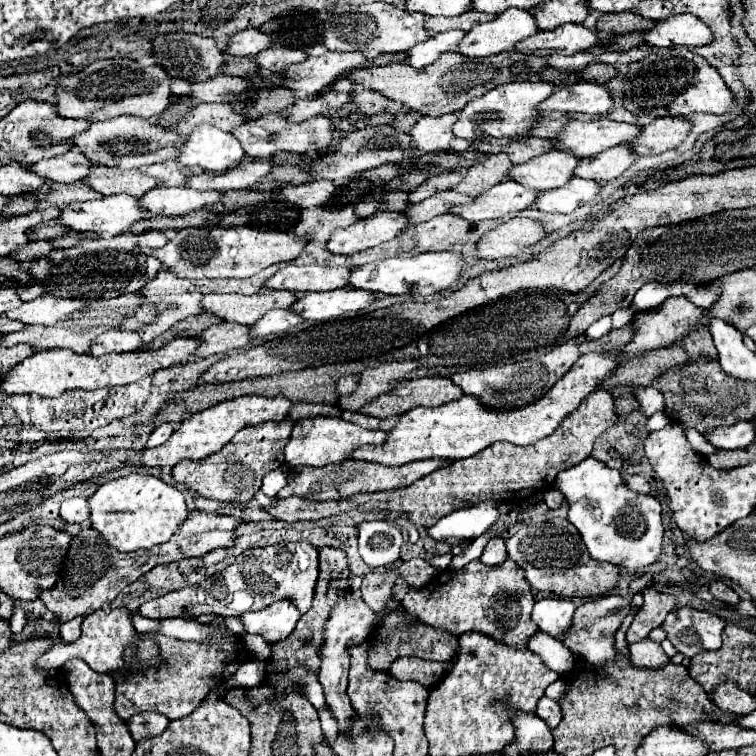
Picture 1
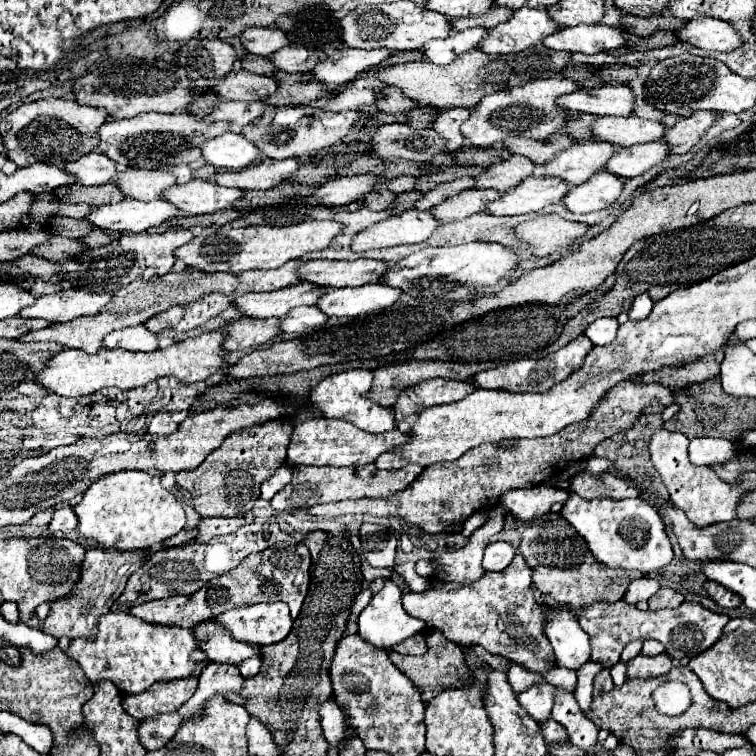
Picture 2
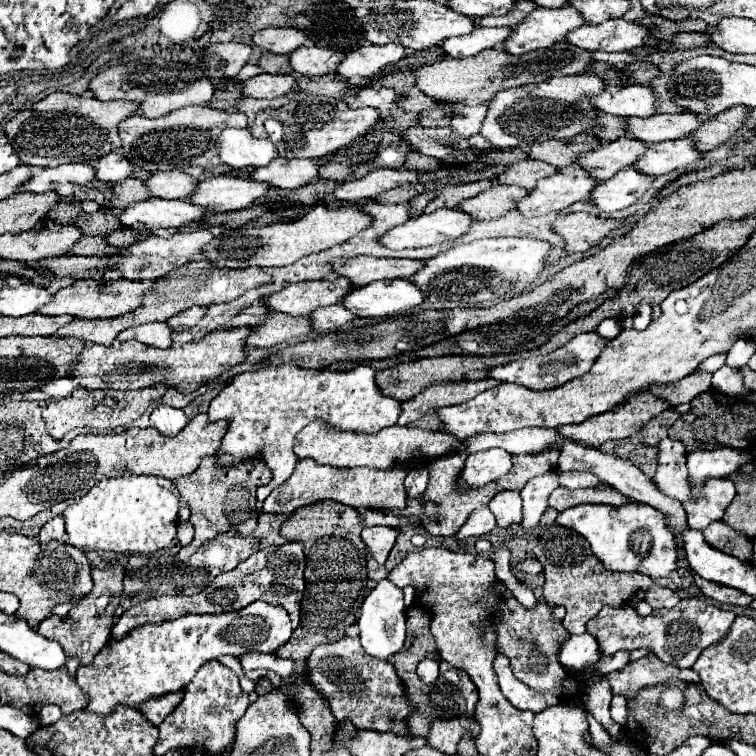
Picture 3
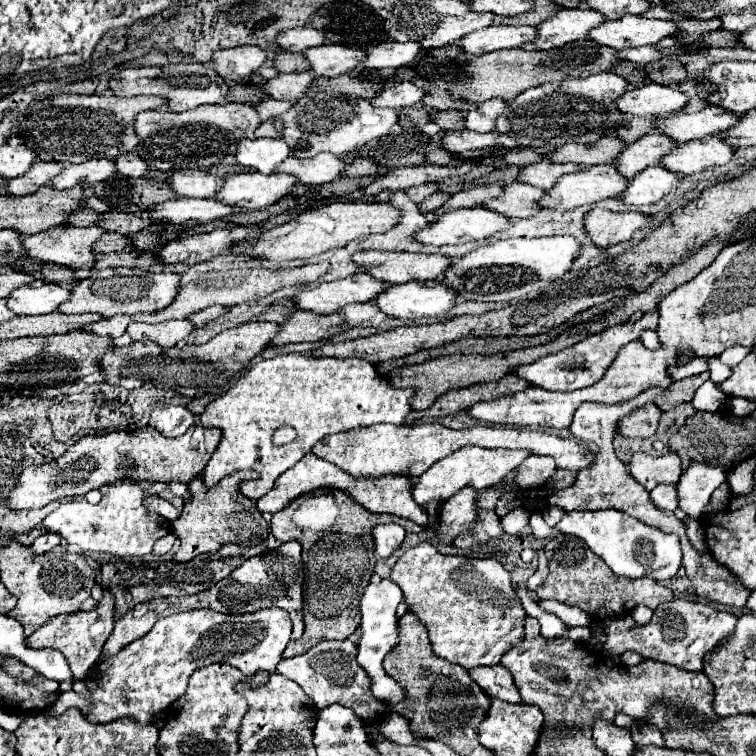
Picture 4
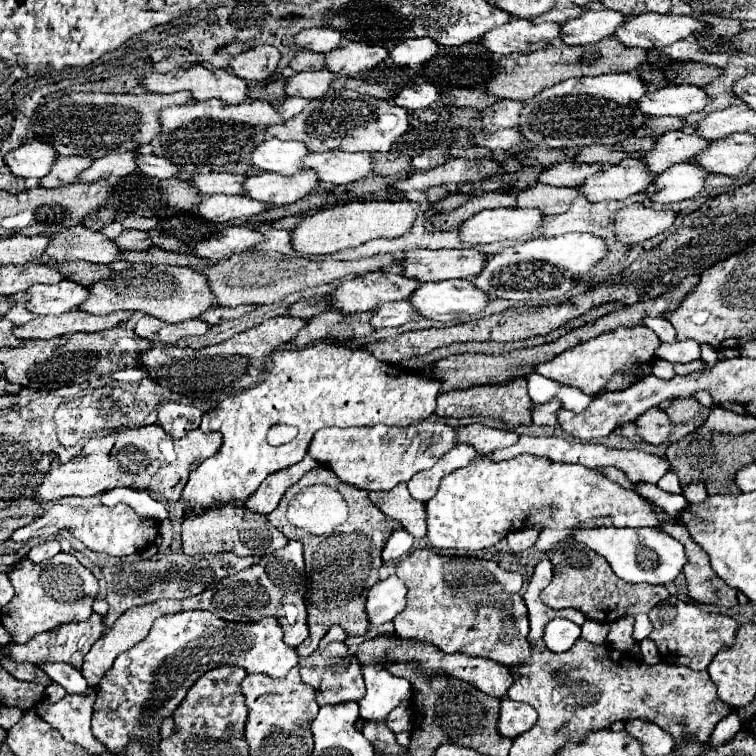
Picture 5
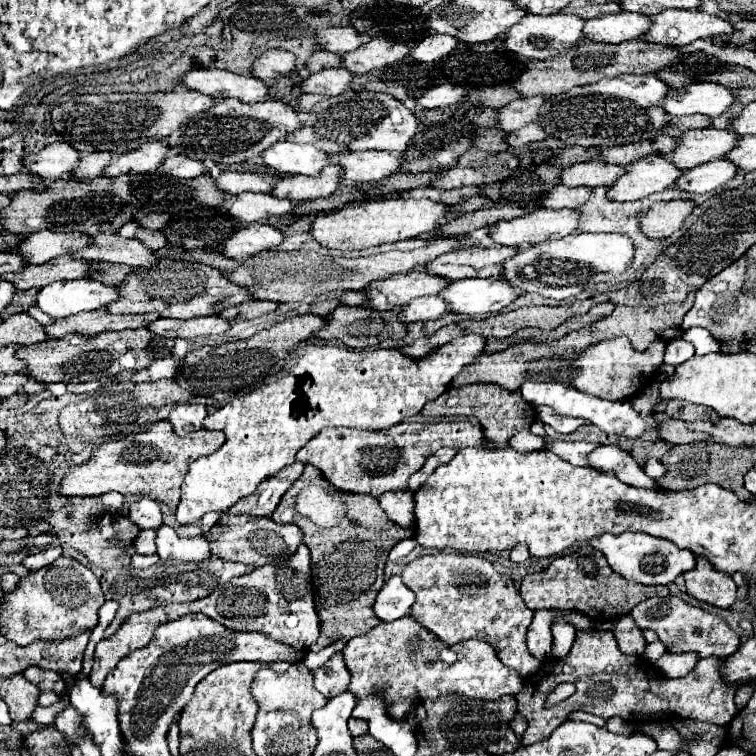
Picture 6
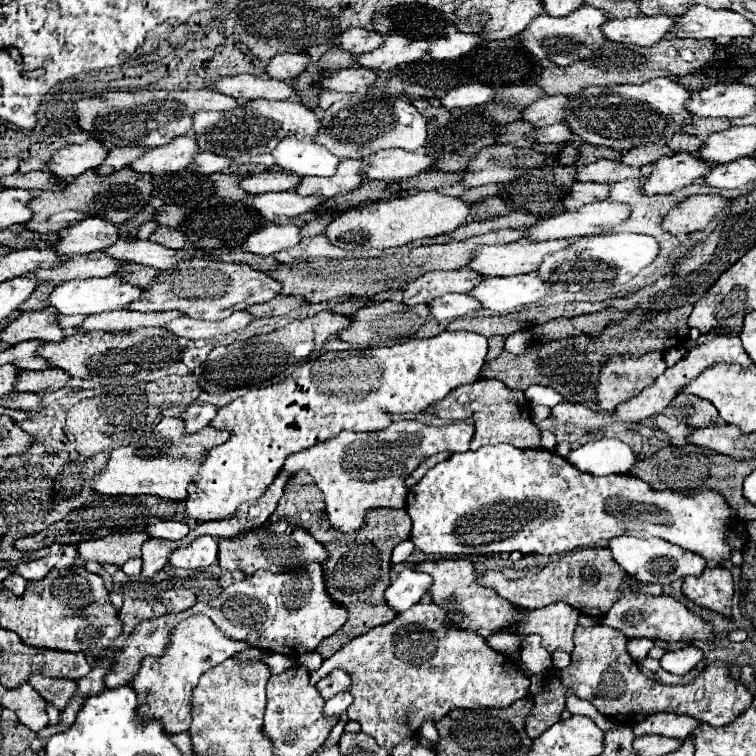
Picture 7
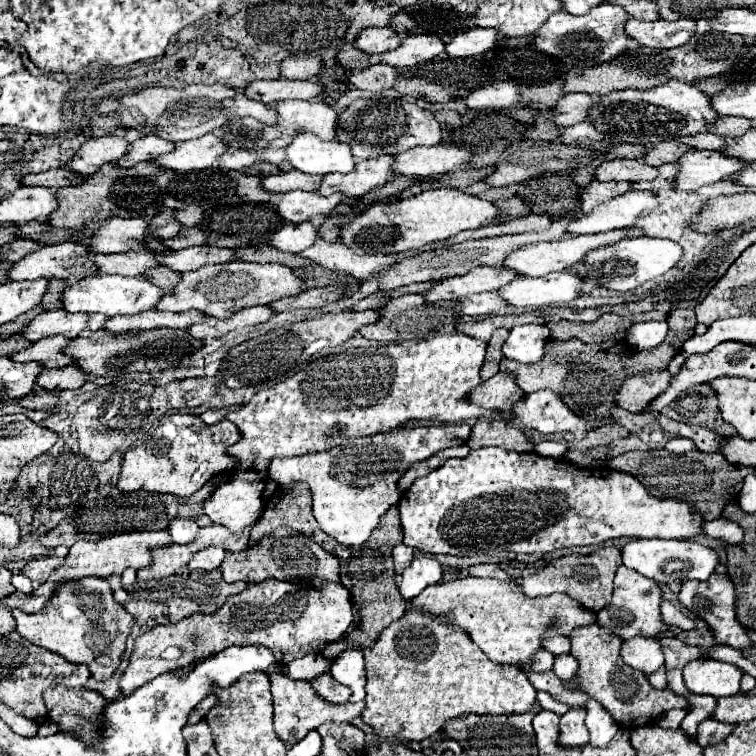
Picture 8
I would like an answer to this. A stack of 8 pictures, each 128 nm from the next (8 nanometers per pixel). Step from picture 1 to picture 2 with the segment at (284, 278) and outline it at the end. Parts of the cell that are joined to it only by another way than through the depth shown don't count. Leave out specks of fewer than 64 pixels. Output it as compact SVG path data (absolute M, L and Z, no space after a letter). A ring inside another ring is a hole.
M358 258L358 260L310 260L300 266L300 278L318 286L344 288L364 286L380 282L380 276L388 272L388 264L382 260Z

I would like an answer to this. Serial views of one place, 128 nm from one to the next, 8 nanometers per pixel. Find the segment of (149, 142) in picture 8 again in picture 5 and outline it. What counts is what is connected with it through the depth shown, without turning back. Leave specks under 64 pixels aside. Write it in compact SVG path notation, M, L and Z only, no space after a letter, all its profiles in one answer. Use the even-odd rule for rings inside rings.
M60 156L56 160L56 164L52 166L52 172L40 180L40 186L56 188L56 186L64 186L64 184L74 184L78 180L80 172L84 172L84 168L88 168L88 164L92 164L90 156L66 156L66 158Z

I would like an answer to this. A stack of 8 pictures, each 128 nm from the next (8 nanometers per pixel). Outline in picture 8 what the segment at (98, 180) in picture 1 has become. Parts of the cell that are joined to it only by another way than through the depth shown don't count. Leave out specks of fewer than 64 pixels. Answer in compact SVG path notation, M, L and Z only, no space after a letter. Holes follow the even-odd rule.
M280 172L274 176L266 176L262 180L262 186L270 192L292 192L292 190L308 190L316 192L320 188L322 176L308 176L304 172Z

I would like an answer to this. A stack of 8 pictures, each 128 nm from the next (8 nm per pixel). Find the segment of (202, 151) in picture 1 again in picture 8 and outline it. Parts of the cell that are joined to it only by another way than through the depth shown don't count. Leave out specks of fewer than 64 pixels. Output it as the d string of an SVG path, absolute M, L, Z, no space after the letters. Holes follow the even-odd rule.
M304 132L298 134L286 148L288 162L306 174L334 174L334 172L352 172L356 166L356 158L348 144L340 144L338 140L326 142L320 140L316 134Z

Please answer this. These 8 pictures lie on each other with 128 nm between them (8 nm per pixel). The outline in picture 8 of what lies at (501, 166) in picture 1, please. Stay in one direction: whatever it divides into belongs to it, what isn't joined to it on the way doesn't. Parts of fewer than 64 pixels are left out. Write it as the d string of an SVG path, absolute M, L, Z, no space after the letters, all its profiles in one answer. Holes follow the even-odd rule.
M610 160L596 168L596 180L626 180L626 182L642 182L654 180L658 176L658 168L644 164L644 160Z

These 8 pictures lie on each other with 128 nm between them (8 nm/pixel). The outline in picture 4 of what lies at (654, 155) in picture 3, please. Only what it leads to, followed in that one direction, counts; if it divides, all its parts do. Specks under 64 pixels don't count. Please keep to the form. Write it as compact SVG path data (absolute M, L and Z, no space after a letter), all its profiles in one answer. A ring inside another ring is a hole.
M720 134L706 136L680 144L674 152L662 158L660 166L678 174L696 174L706 168L724 166L734 158L736 148L732 148Z

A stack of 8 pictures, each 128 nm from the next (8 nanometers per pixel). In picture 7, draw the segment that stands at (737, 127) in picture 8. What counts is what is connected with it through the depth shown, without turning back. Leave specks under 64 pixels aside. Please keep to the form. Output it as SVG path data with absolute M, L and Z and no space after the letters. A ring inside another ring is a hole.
M694 116L692 124L684 126L682 130L688 132L688 134L696 134L696 136L706 138L712 132L724 132L724 130L728 130L728 126L732 126L732 124L726 118L698 118L698 116Z

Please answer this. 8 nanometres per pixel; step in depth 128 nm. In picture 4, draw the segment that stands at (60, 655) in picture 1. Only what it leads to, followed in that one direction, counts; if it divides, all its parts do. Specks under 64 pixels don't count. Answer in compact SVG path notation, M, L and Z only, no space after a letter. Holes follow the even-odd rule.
M266 608L266 610L254 612L254 614L236 614L236 616L218 614L212 610L188 610L188 612L178 612L178 614L166 616L166 618L158 620L146 636L128 644L114 658L110 658L106 662L98 662L88 670L84 682L92 694L92 706L86 706L86 700L78 698L74 692L64 692L52 706L50 714L56 716L56 714L62 714L66 710L66 706L78 706L88 716L88 720L94 724L98 724L98 722L106 724L106 722L112 722L118 718L132 718L138 724L152 724L160 712L168 710L172 706L172 702L176 702L186 692L188 678L198 668L210 666L214 662L226 662L226 664L236 666L244 676L252 676L258 670L266 670L266 672L274 674L276 666L282 660L282 652L284 652L286 644L290 642L290 632L292 632L290 618L280 608Z

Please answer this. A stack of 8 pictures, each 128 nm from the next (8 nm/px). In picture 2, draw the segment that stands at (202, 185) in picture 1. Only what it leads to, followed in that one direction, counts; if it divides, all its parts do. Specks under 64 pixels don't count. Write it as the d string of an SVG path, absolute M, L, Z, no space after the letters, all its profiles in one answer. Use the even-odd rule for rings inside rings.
M264 158L258 164L252 164L240 172L222 172L212 178L212 182L242 190L268 190L282 182L288 182L288 178L298 170L298 160L286 158L286 160L272 160Z

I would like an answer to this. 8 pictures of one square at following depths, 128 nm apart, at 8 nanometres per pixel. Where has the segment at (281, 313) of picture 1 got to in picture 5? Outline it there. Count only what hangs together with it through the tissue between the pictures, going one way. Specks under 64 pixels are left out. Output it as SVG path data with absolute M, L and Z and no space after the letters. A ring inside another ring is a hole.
M388 302L374 310L372 326L374 328L386 328L386 326L404 326L410 320L420 320L420 312L412 306L412 302Z

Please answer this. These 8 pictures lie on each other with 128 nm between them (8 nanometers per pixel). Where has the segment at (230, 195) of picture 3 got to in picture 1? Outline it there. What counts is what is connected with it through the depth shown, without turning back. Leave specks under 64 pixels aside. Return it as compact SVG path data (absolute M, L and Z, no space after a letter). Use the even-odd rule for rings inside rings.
M154 188L146 192L140 202L156 216L182 216L200 208L214 206L222 200L222 192L216 190L192 190L192 188Z

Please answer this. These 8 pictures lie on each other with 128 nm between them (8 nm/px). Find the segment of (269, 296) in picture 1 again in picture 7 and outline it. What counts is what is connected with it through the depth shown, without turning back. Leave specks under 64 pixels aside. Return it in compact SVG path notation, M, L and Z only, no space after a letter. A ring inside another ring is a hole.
M470 268L428 272L402 290L402 302L408 306L428 304L450 292L470 292L480 280L488 280L488 276L480 276L480 272L472 272Z

